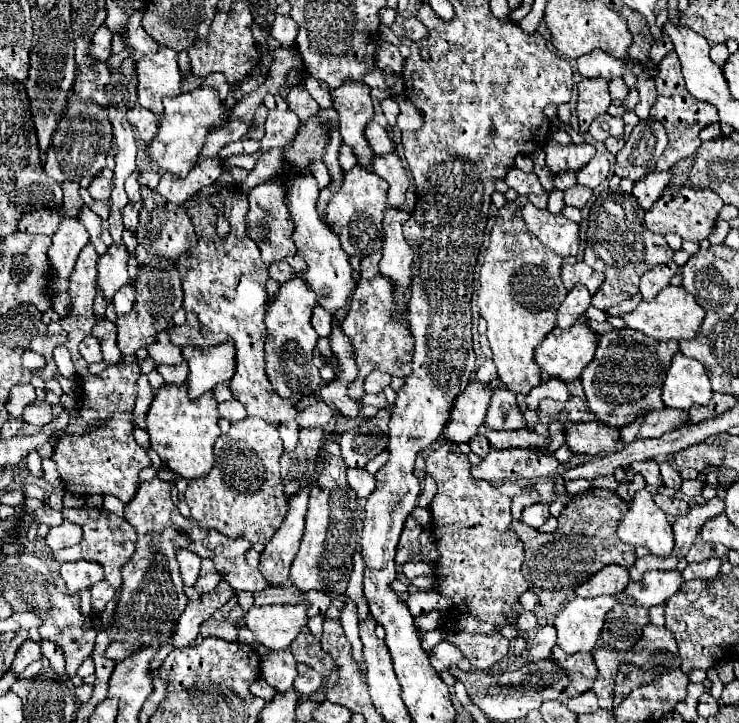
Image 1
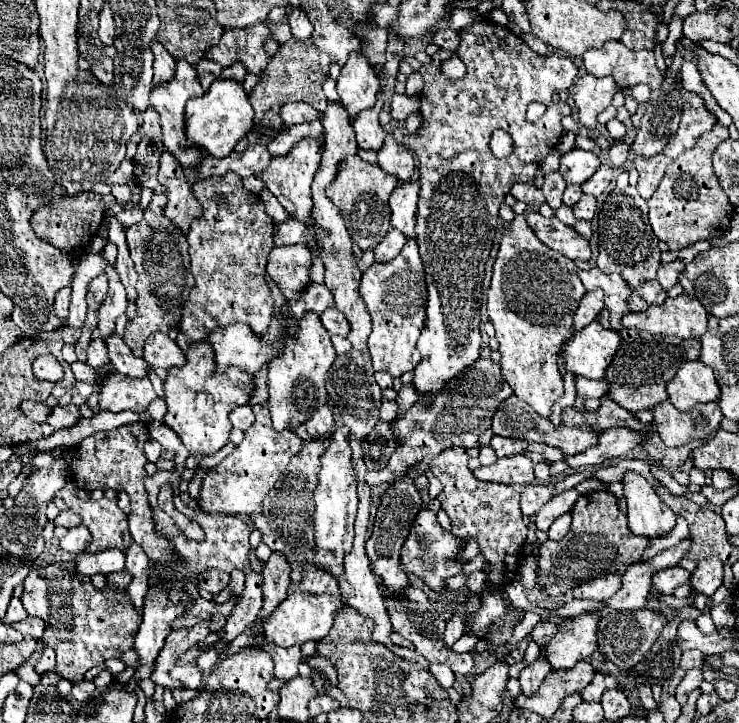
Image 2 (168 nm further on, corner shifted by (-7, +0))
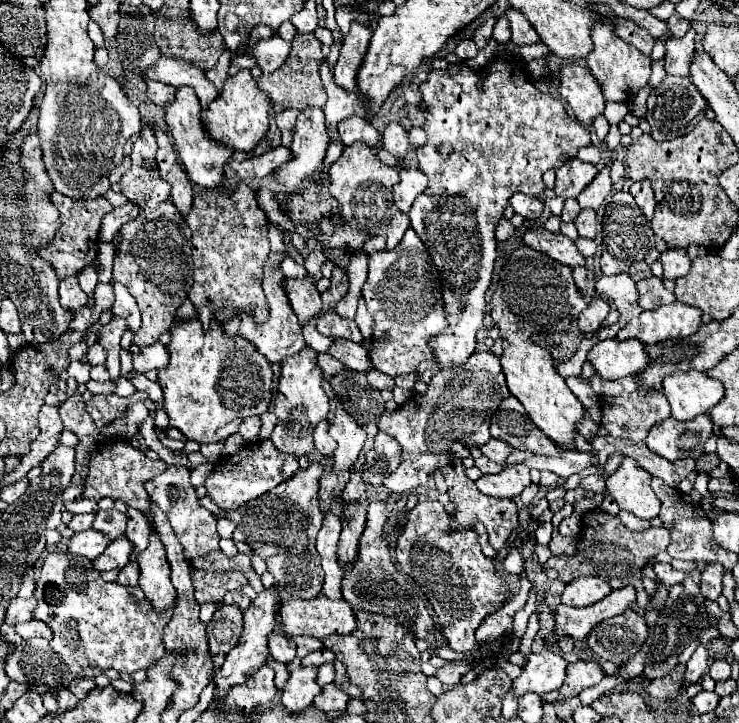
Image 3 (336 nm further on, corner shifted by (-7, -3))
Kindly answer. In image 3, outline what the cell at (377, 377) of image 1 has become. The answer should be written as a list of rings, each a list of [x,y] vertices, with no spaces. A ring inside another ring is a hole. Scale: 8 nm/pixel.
[[[372,369],[372,371],[368,371],[366,373],[366,379],[368,379],[368,383],[374,387],[374,389],[394,389],[394,379],[392,377],[388,377],[386,373],[382,373],[382,371],[376,371],[376,369]]]

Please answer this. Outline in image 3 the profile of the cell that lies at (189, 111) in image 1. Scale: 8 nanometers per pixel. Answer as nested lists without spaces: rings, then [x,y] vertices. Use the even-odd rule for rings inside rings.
[[[244,69],[238,75],[228,77],[218,101],[212,101],[210,107],[202,111],[202,123],[206,125],[214,141],[222,141],[236,151],[252,151],[270,129],[268,117],[272,107],[272,99],[262,89],[258,89],[256,79],[250,75],[248,69]]]

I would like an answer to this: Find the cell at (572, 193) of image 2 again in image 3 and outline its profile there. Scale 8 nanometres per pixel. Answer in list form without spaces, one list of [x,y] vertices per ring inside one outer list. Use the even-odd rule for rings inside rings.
[[[568,199],[566,201],[566,205],[564,205],[564,211],[562,211],[562,221],[566,221],[566,223],[570,223],[570,221],[574,221],[576,217],[578,217],[578,213],[580,213],[580,207],[578,207],[578,203],[576,203],[576,199]]]

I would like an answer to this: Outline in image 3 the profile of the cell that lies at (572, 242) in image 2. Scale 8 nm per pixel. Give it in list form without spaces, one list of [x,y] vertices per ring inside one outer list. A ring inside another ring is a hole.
[[[532,227],[532,229],[526,229],[526,233],[522,235],[522,243],[528,245],[530,249],[546,253],[548,257],[552,257],[554,261],[566,267],[586,265],[586,259],[580,255],[574,241],[570,241],[562,233],[550,233],[542,227]]]

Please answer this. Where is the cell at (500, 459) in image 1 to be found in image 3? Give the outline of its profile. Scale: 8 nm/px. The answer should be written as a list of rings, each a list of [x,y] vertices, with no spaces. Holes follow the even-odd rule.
[[[512,465],[498,475],[484,475],[476,481],[478,491],[496,499],[514,499],[530,485],[530,469],[526,465]]]

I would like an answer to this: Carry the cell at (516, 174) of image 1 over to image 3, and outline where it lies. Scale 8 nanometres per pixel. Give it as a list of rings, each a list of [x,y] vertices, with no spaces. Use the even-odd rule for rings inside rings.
[[[514,193],[514,197],[510,197],[510,207],[514,209],[514,213],[526,217],[528,221],[536,221],[542,215],[544,203],[538,197],[530,197],[524,193]]]

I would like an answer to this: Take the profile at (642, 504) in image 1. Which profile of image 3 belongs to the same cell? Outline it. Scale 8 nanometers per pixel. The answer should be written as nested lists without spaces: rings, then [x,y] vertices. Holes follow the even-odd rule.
[[[626,457],[618,471],[606,479],[606,487],[620,509],[626,509],[640,519],[652,519],[660,513],[660,501],[650,487],[650,479],[650,473],[638,469],[638,465]]]

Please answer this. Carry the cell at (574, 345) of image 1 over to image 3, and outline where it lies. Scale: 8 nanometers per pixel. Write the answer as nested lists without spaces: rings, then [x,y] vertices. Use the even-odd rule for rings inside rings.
[[[638,339],[598,341],[588,353],[588,359],[592,361],[596,373],[610,381],[626,375],[636,375],[646,371],[650,365],[650,357]]]

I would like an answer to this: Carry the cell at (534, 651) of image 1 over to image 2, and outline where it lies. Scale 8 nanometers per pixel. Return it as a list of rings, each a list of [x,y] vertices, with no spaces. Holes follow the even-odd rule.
[[[540,652],[538,658],[536,658],[532,664],[528,664],[528,666],[520,672],[520,676],[518,676],[524,694],[534,694],[534,690],[538,690],[540,682],[546,678],[548,670],[550,670],[550,664],[548,664],[548,660],[546,660],[546,654]]]

